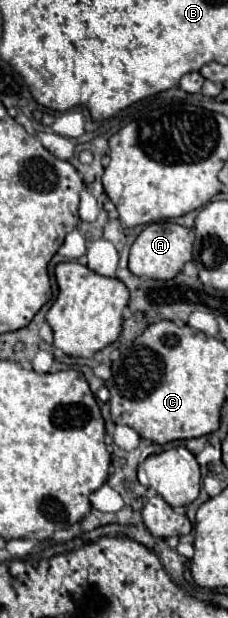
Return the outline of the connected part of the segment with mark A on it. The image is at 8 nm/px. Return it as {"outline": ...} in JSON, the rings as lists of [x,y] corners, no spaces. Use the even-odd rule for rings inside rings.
{"outline":[[[155,222],[149,224],[133,242],[131,254],[129,254],[129,270],[135,276],[145,276],[153,280],[171,280],[181,272],[185,262],[191,260],[191,248],[193,248],[195,234],[191,228],[173,224],[173,222]]]}

